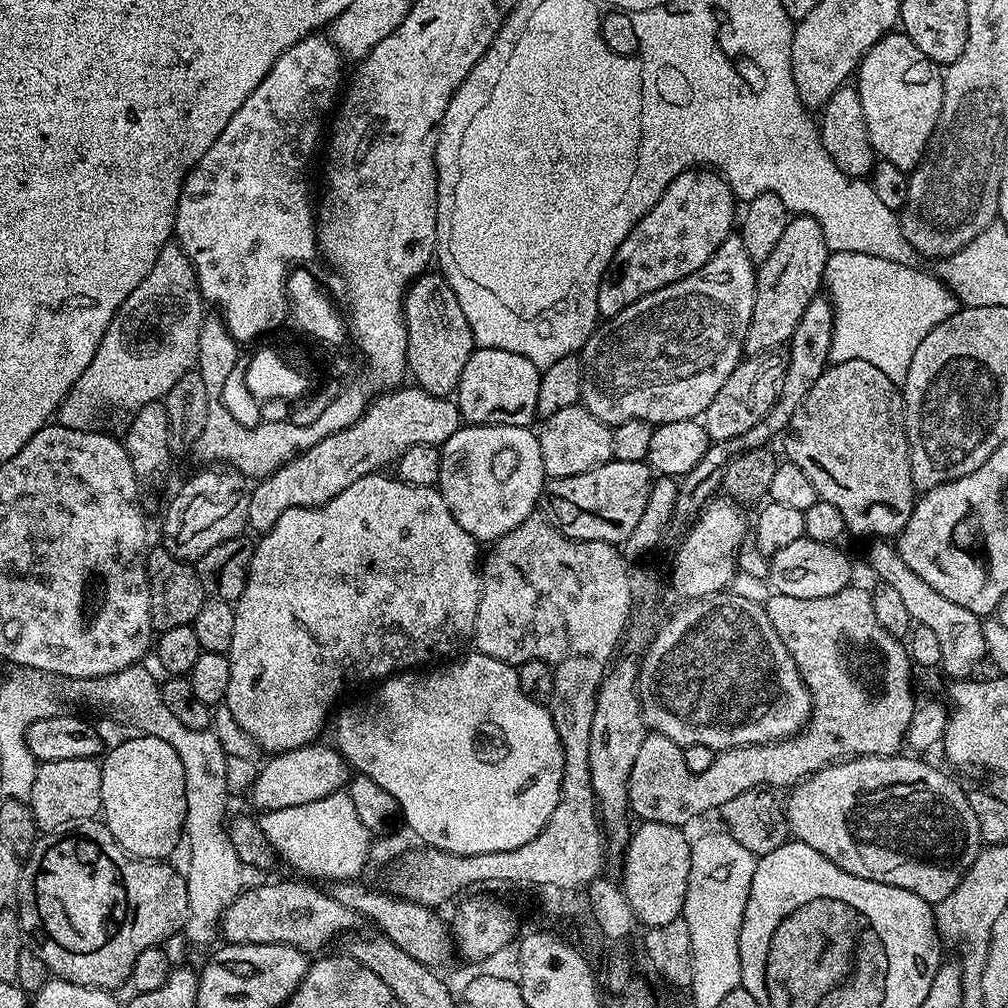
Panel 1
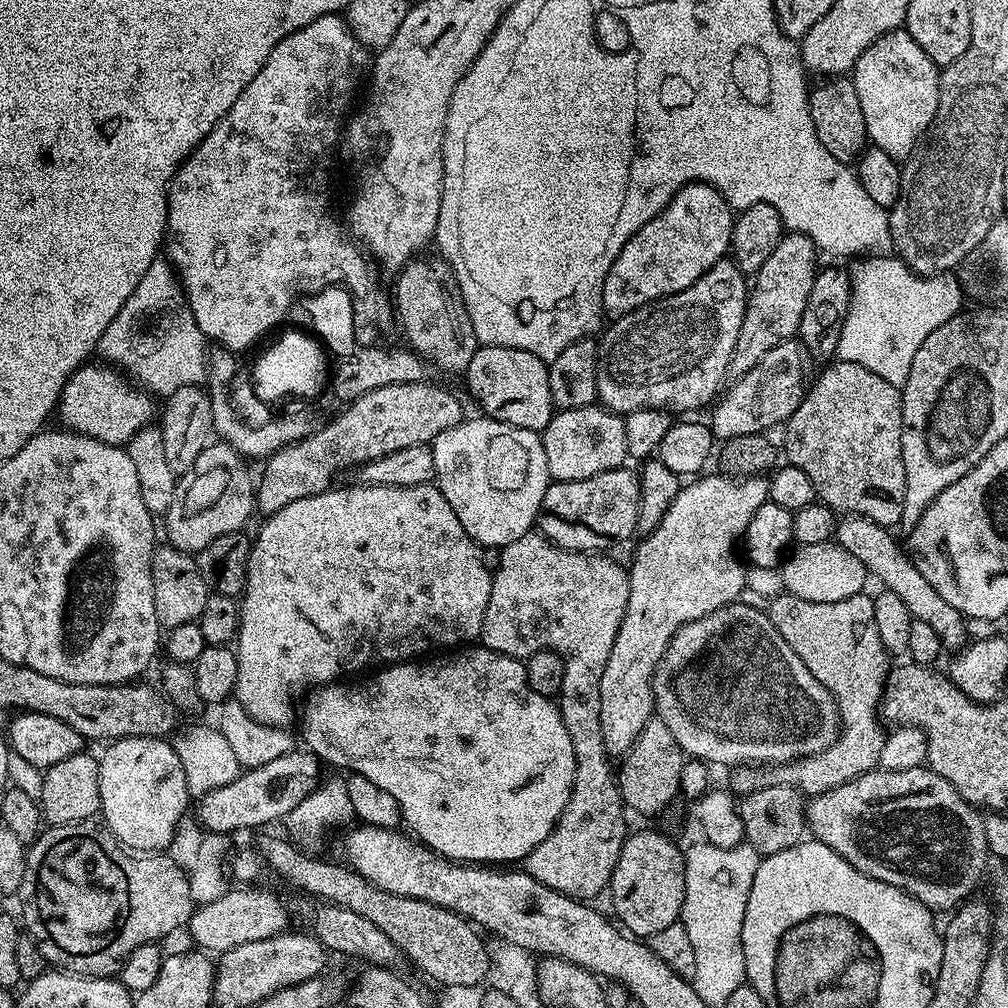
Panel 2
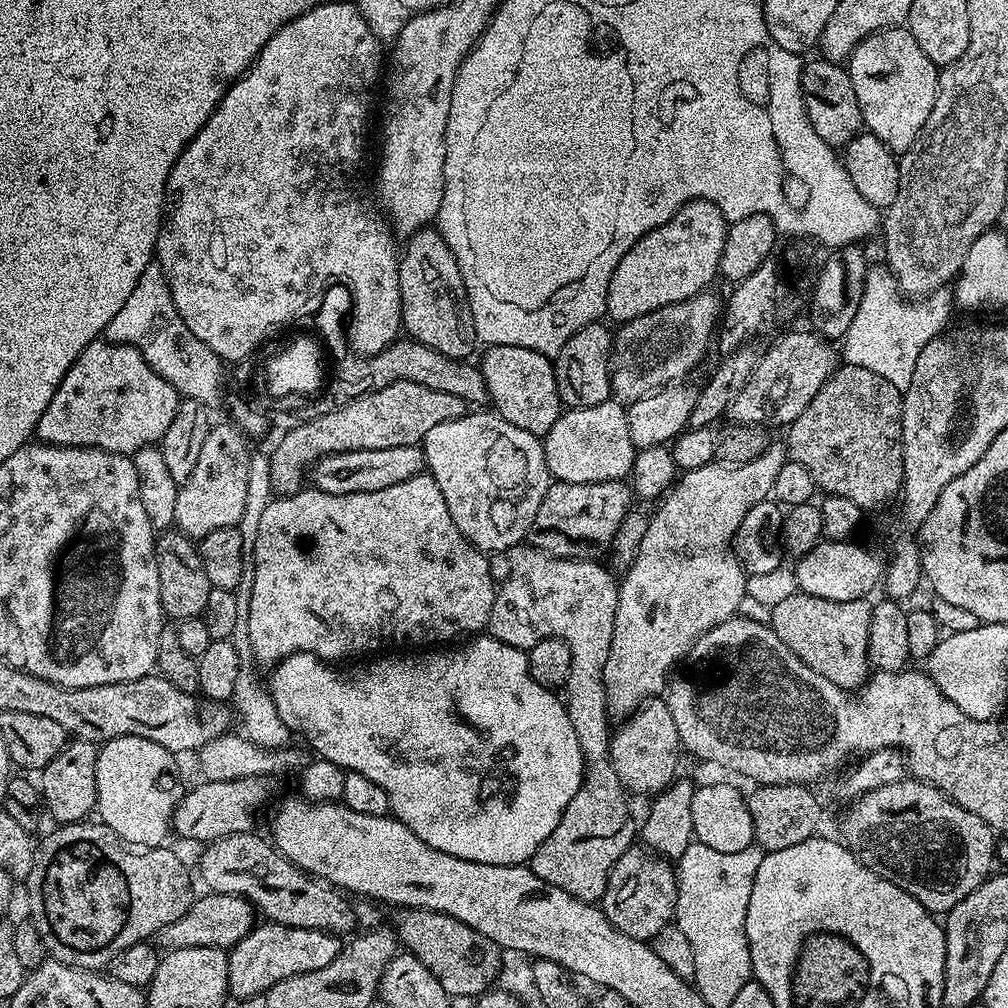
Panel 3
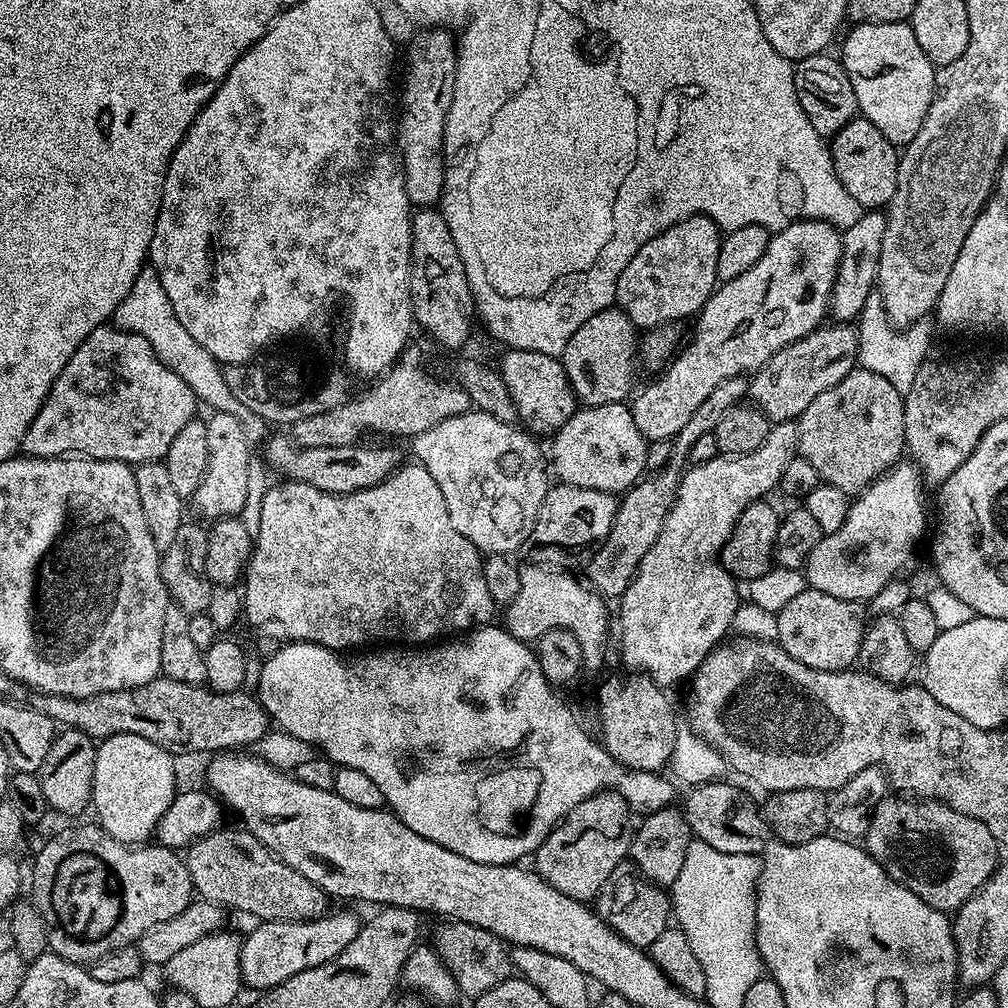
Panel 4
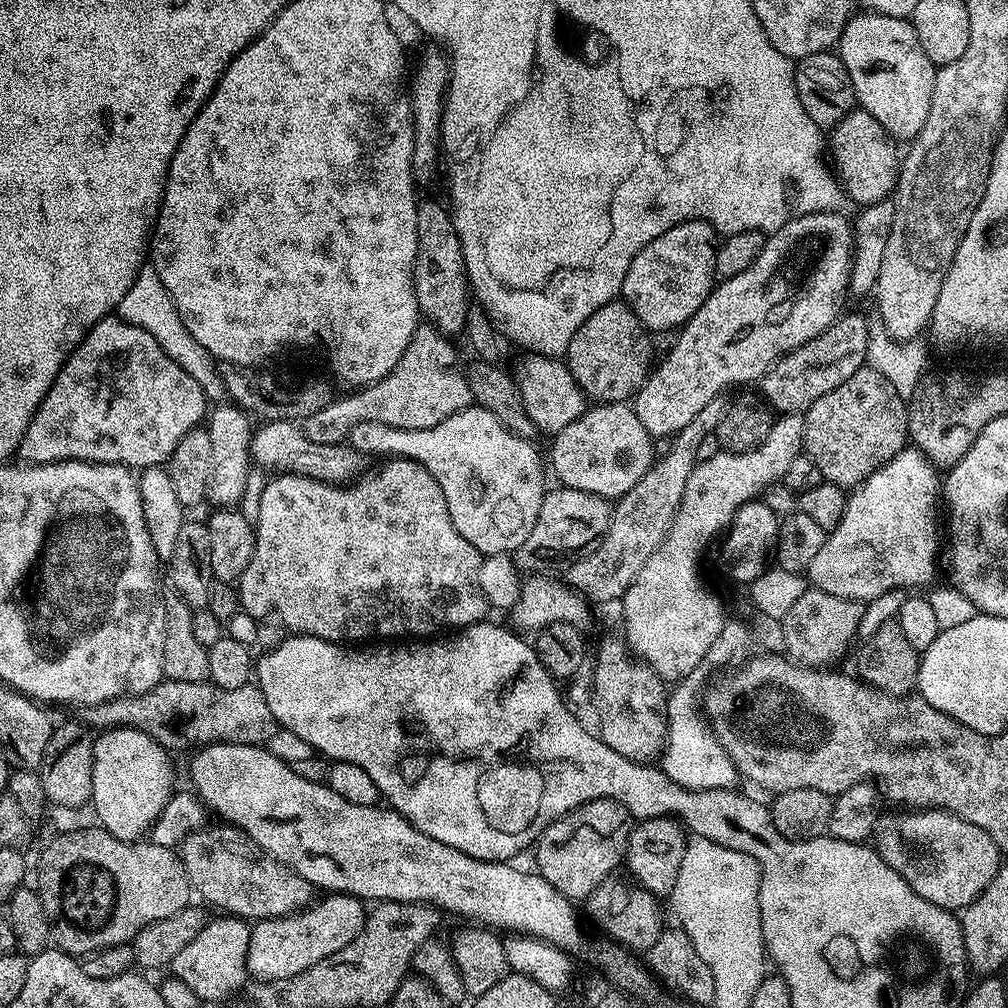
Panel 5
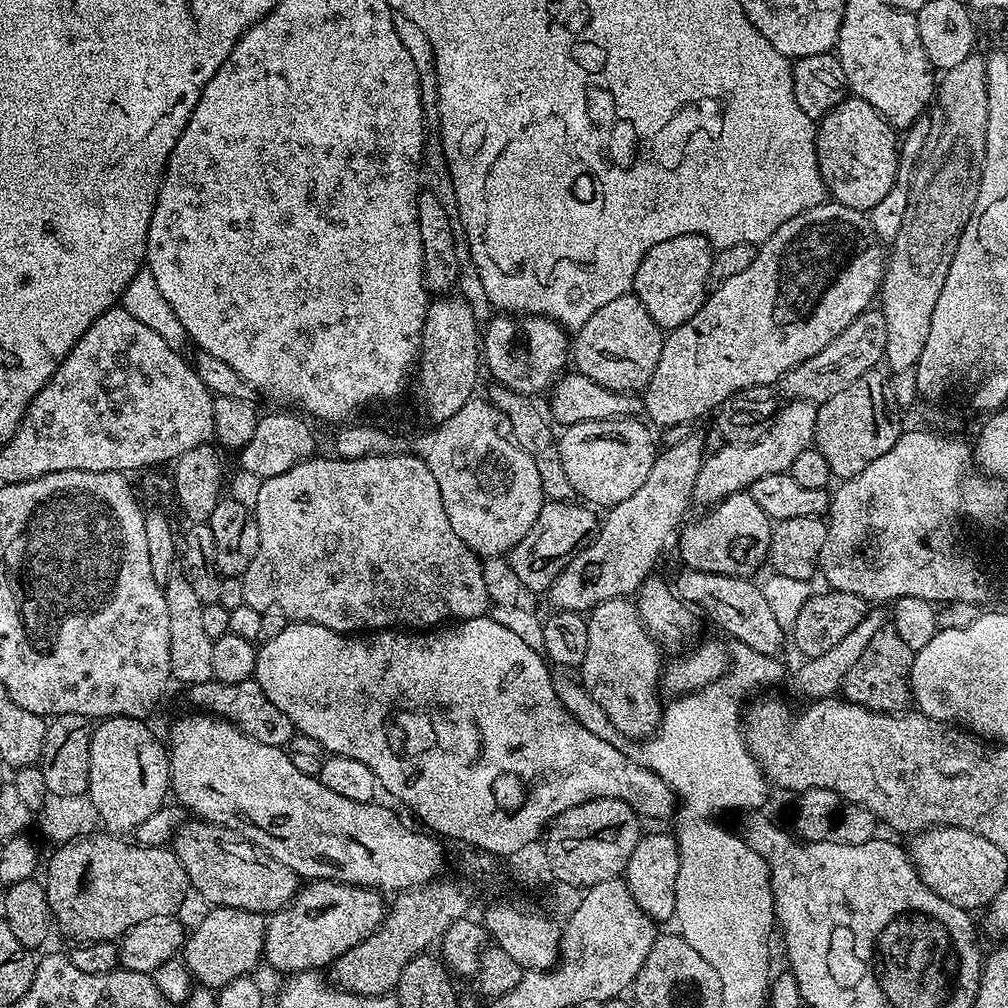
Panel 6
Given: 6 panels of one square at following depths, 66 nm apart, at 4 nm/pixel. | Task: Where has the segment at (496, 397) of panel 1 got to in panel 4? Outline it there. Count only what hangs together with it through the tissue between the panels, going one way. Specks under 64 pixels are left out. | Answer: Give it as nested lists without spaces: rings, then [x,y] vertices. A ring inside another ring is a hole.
[[[514,348],[503,354],[504,357],[499,357],[498,369],[513,399],[519,423],[537,437],[551,437],[578,411],[578,399],[567,380],[567,370],[557,357],[538,354],[534,350]]]

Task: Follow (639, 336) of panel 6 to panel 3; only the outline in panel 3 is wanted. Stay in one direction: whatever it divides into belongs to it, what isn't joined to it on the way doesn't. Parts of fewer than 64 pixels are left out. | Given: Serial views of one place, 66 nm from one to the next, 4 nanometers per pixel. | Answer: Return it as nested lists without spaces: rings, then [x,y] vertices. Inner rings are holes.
[[[602,322],[576,331],[553,359],[555,381],[561,403],[568,408],[600,405],[611,397],[611,357],[614,338]]]

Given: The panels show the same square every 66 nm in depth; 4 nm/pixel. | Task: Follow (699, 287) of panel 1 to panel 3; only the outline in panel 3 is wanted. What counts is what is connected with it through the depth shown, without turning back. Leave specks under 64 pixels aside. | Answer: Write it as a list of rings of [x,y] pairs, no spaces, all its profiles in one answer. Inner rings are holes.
[[[712,290],[699,292],[689,300],[674,302],[670,306],[662,306],[662,310],[654,310],[650,314],[642,314],[633,320],[625,320],[615,329],[614,355],[611,357],[611,395],[620,402],[641,400],[644,396],[660,391],[685,379],[687,372],[692,372],[696,364],[704,360],[708,347],[714,344],[718,332],[718,321],[722,316],[722,300]]]

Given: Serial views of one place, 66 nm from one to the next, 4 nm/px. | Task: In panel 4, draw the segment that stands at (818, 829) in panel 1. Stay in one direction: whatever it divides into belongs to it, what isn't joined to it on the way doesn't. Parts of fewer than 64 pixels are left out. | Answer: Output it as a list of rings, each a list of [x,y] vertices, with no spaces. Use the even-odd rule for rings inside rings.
[[[885,798],[880,803],[871,809],[868,817],[868,828],[862,836],[863,847],[869,852],[872,857],[880,863],[886,870],[886,874],[890,874],[890,878],[894,878],[902,886],[906,886],[906,890],[910,890],[914,894],[918,894],[918,898],[922,898],[922,902],[926,902],[930,906],[937,908],[939,912],[945,914],[955,913],[957,908],[960,908],[967,900],[980,889],[983,884],[990,878],[990,874],[996,869],[998,863],[998,845],[994,834],[990,834],[990,830],[986,830],[986,826],[982,822],[978,822],[978,818],[970,818],[966,814],[962,814],[958,810],[954,810],[949,804],[942,804],[939,800],[920,800],[917,802],[912,798],[896,798],[900,800],[892,800]]]

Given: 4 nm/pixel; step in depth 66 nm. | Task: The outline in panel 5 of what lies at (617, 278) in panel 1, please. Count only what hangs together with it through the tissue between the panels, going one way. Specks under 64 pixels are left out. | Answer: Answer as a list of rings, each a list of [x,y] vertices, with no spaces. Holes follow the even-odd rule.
[[[687,220],[666,230],[666,234],[654,238],[650,246],[642,246],[642,250],[638,250],[634,262],[630,262],[630,270],[626,270],[622,300],[649,333],[668,331],[671,333],[673,330],[683,328],[684,323],[698,310],[698,306],[706,302],[714,287],[717,247],[718,233],[706,221]]]

